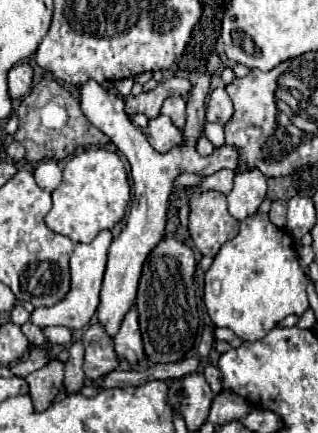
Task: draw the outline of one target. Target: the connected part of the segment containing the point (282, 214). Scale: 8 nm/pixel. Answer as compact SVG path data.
M274 200L268 216L278 228L284 228L286 226L286 202L284 200Z

